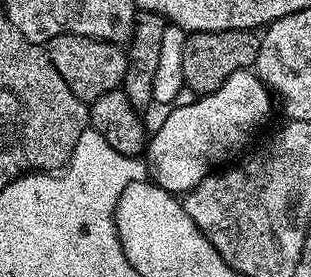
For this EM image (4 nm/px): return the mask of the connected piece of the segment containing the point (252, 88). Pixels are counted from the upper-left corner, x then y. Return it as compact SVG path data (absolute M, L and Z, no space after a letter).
M243 70L232 74L232 78L223 82L215 92L209 92L206 96L198 96L191 104L181 104L171 107L167 111L171 112L163 118L162 125L155 132L153 129L148 140L151 172L149 175L152 177L153 183L160 185L164 191L175 194L190 192L206 176L229 165L233 161L230 160L233 156L241 157L243 155L241 152L253 142L254 135L265 126L270 111L276 108L270 89L266 87L266 83L258 77L257 71L254 70Z

